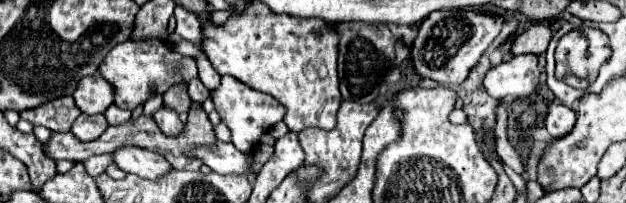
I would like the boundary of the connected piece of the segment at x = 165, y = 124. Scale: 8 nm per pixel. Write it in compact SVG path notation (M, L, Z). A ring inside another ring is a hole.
M160 107L160 109L152 115L152 119L154 119L156 125L160 127L160 131L162 131L164 135L170 135L170 137L174 137L176 133L180 133L180 129L184 127L184 123L178 119L178 113L176 113L174 109L170 109L170 107Z

